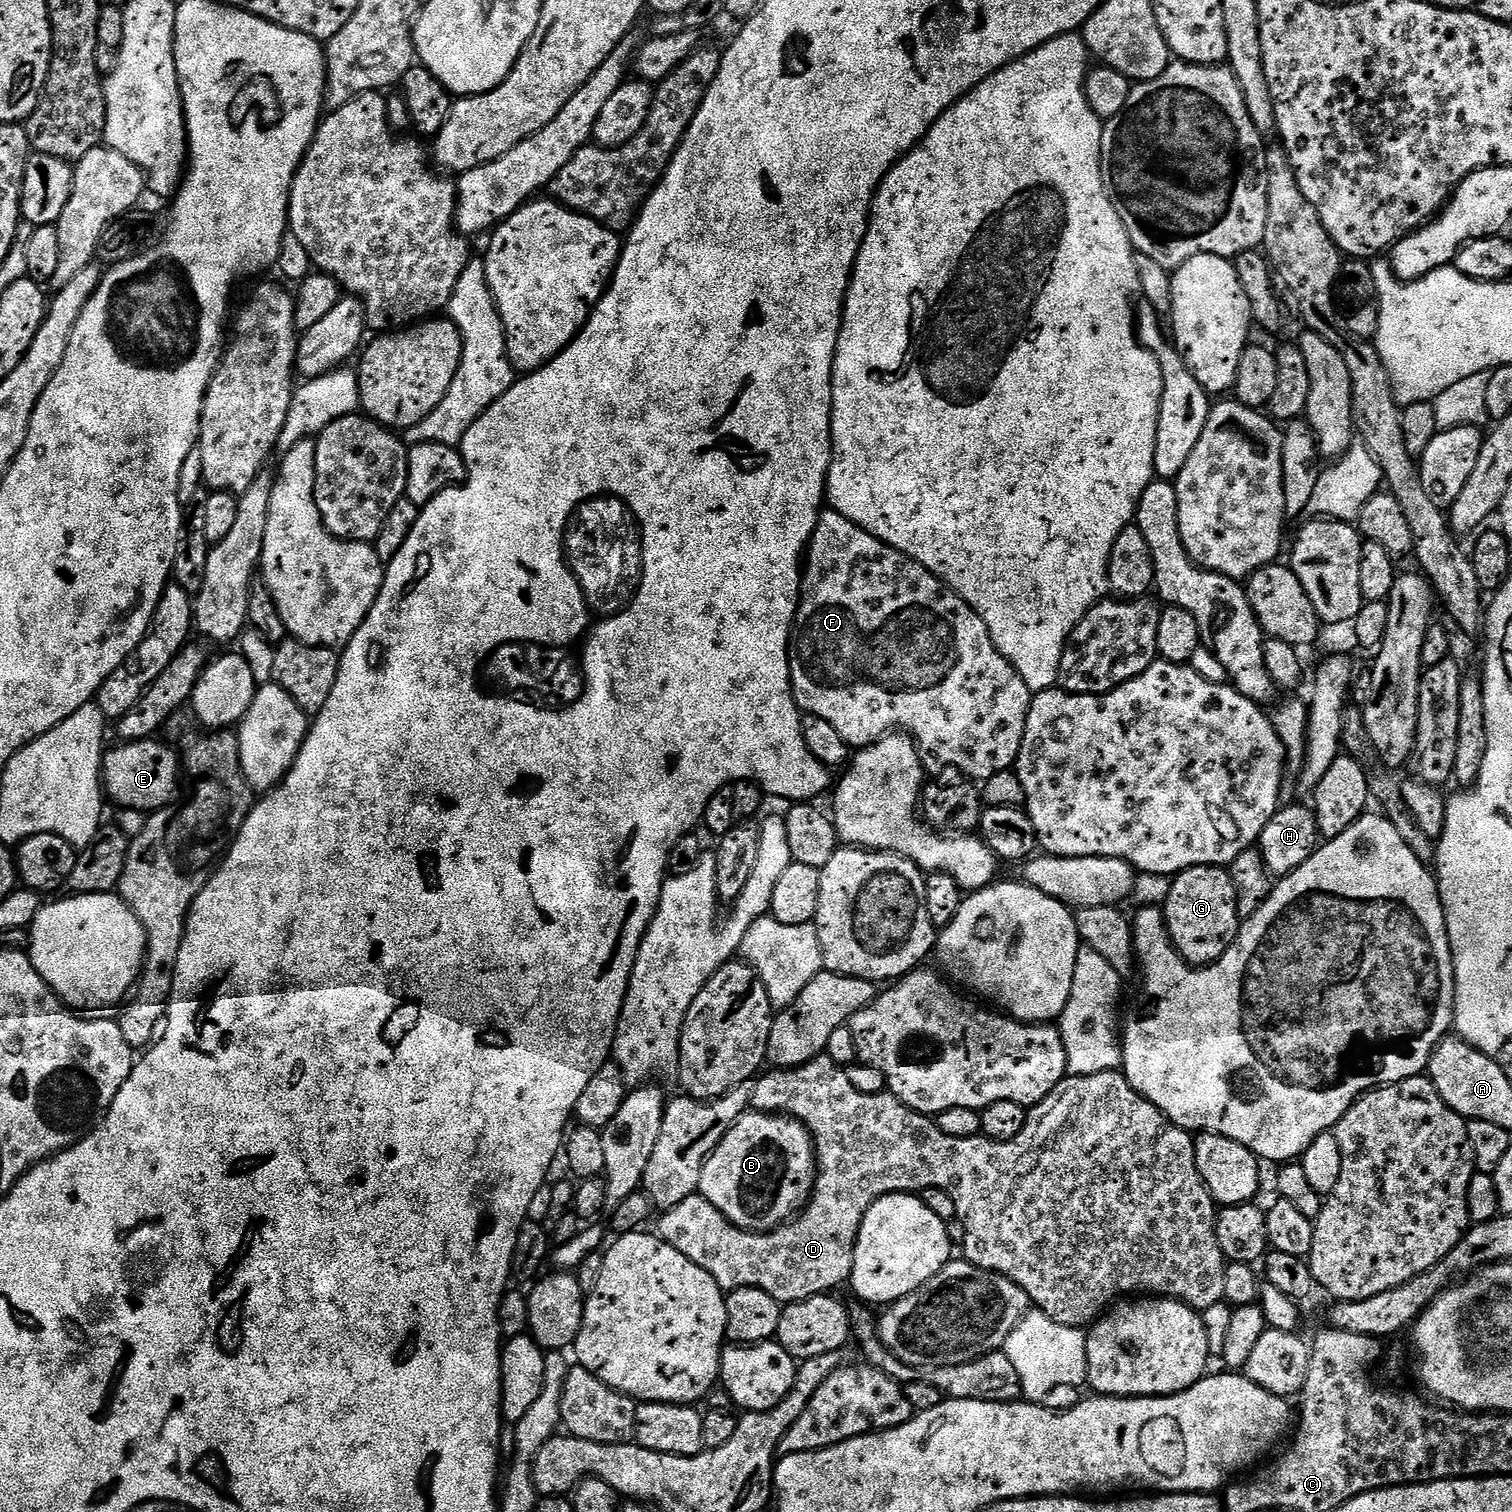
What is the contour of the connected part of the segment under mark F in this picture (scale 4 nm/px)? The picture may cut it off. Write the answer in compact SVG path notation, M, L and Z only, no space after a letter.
M831 510L821 511L812 540L808 544L806 559L802 564L802 583L800 604L796 607L796 621L792 623L792 639L788 642L788 661L792 671L792 687L796 693L797 705L805 713L826 718L849 746L871 744L873 740L889 733L898 724L907 730L920 749L920 758L925 769L957 768L965 777L983 782L996 772L1011 769L1016 763L1022 738L1026 730L1028 706L1033 693L1027 682L1020 677L1016 667L994 646L986 622L978 615L964 598L953 588L949 588L940 577L935 576L926 566L905 552L883 544L878 537L862 530L850 518Z

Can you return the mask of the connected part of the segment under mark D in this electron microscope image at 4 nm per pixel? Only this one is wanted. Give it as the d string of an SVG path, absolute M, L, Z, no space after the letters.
M820 1054L815 1059L807 1060L795 1066L781 1067L776 1071L780 1072L765 1071L751 1085L752 1099L750 1104L758 1112L790 1116L792 1119L800 1121L812 1133L812 1142L816 1150L816 1178L812 1186L812 1195L803 1211L789 1220L788 1223L773 1228L771 1232L744 1231L727 1220L706 1197L699 1194L678 1202L678 1206L667 1209L661 1215L664 1217L661 1218L660 1229L658 1229L660 1239L670 1246L674 1246L674 1250L682 1250L682 1254L686 1254L686 1258L690 1258L690 1262L702 1266L702 1270L710 1273L720 1288L725 1290L734 1288L766 1290L766 1294L770 1294L770 1298L774 1298L781 1306L797 1304L800 1300L809 1300L815 1296L835 1293L837 1291L835 1288L839 1284L847 1285L851 1281L852 1267L854 1266L854 1246L866 1210L870 1210L870 1206L874 1202L878 1202L878 1198L889 1196L895 1192L923 1194L927 1188L937 1188L950 1194L950 1198L954 1198L956 1219L960 1220L965 1227L965 1242L962 1247L963 1259L987 1272L997 1272L998 1275L1005 1276L1018 1286L1022 1286L1022 1290L1026 1290L1029 1301L1039 1311L1045 1312L1050 1319L1062 1326L1081 1330L1087 1329L1095 1324L1117 1301L1121 1298L1131 1297L1133 1294L1147 1294L1152 1298L1180 1300L1186 1306L1197 1310L1212 1308L1216 1303L1221 1303L1224 1300L1226 1261L1216 1237L1218 1205L1212 1199L1208 1187L1204 1185L1198 1174L1196 1141L1193 1133L1171 1123L1149 1100L1144 1096L1139 1096L1130 1086L1128 1079L1124 1077L1123 1071L1103 1072L1089 1076L1065 1076L1061 1084L1045 1098L1043 1104L1037 1104L1028 1112L1028 1120L1024 1123L1022 1134L1013 1140L989 1140L983 1134L970 1138L950 1138L946 1134L942 1134L942 1130L936 1125L935 1119L906 1107L894 1095L871 1096L870 1094L859 1093L850 1084L845 1069L827 1054Z

